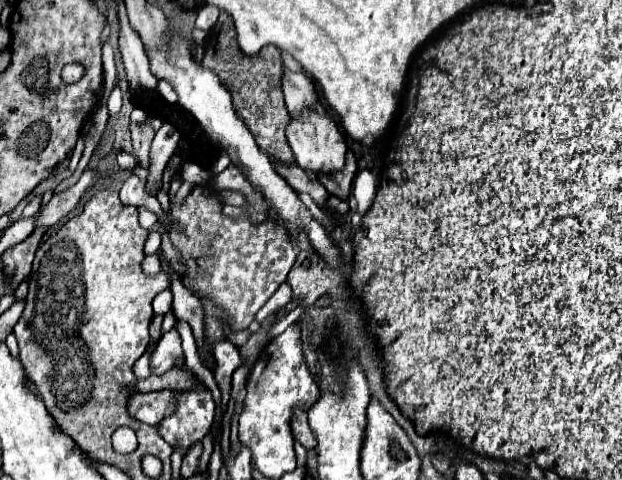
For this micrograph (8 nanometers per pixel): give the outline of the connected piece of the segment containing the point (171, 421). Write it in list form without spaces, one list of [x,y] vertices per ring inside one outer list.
[[[208,390],[180,392],[182,402],[178,410],[158,424],[162,438],[172,446],[188,450],[194,442],[200,442],[214,420],[214,400]]]

